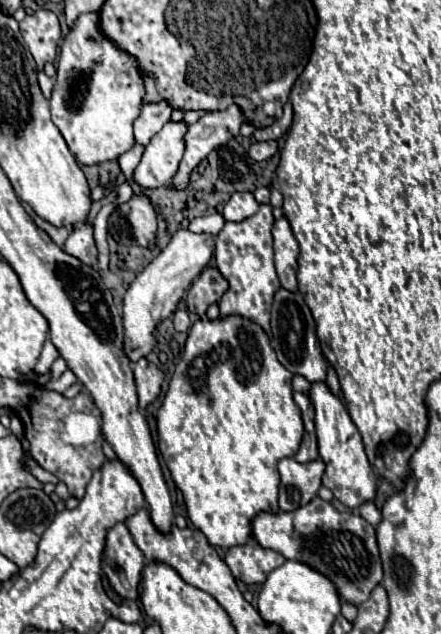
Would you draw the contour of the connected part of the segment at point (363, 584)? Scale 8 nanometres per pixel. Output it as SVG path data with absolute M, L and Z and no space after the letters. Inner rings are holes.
M315 497L305 507L295 511L267 513L261 511L251 519L251 537L267 549L281 553L285 559L305 563L323 573L347 603L359 605L367 601L375 585L383 579L379 549L375 541L375 527L365 523L365 529L349 529L347 513L339 513L331 503ZM291 529L291 535L289 535Z

